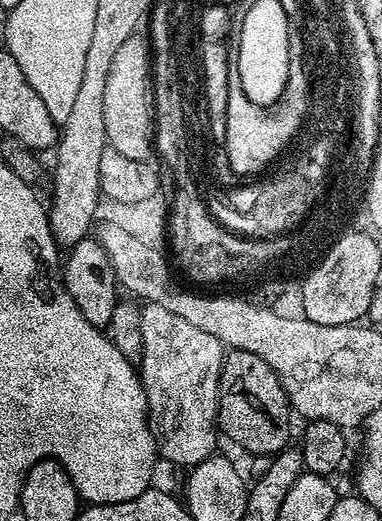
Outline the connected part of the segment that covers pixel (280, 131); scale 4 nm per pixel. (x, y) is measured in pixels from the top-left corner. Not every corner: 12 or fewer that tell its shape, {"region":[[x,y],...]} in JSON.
{"region":[[230,63],[223,145],[238,177],[266,171],[301,116],[293,72],[282,109],[251,102]]}

